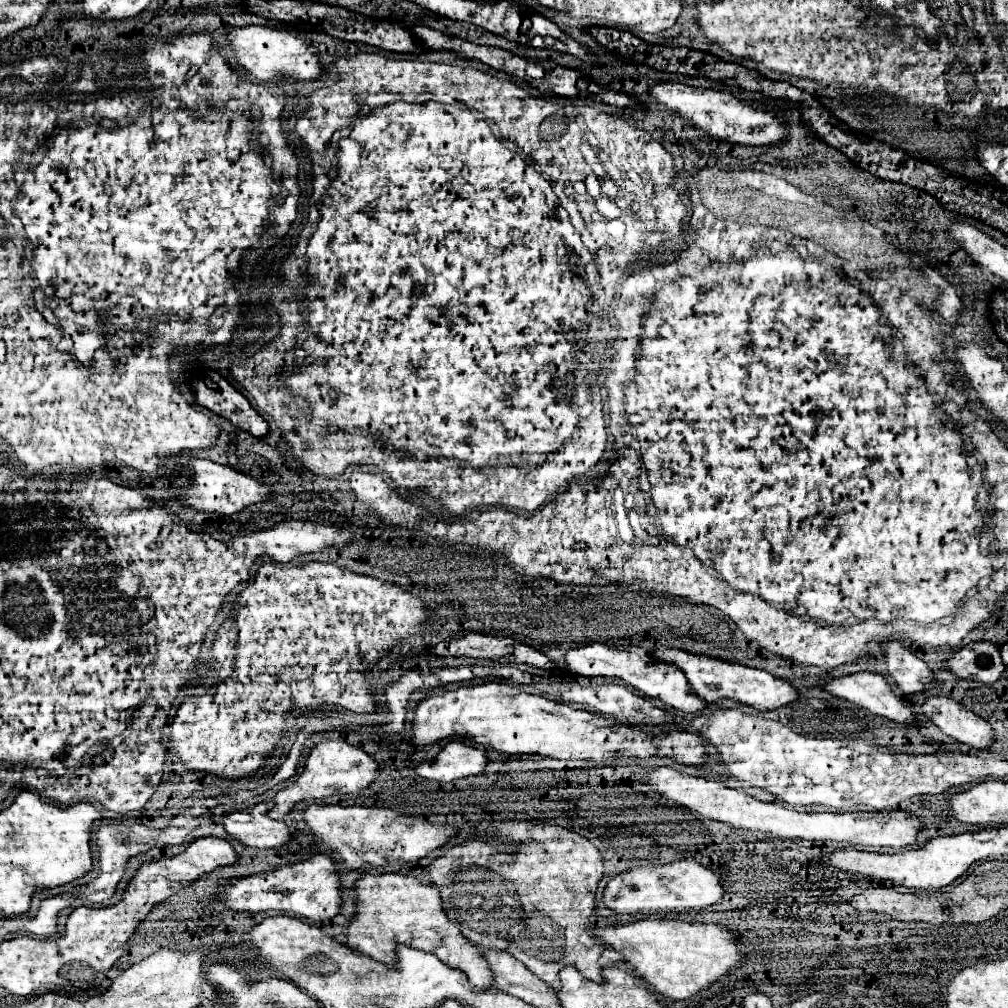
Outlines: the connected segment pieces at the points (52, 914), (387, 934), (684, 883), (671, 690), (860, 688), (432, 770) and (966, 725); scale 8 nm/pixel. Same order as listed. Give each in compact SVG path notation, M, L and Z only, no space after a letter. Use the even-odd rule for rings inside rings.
M45 898L39 904L37 916L23 920L23 930L31 932L33 936L51 936L51 934L55 934L57 914L63 908L67 908L67 900L65 898Z
M395 872L385 874L363 874L355 888L355 916L351 918L345 934L345 944L361 954L367 954L383 964L393 964L395 946L405 944L423 952L431 952L441 962L457 968L469 976L469 982L479 988L493 986L487 962L481 958L481 950L463 938L457 922L449 922L443 908L439 892L433 886L423 886L413 876L403 876Z
M679 860L659 866L639 866L635 870L627 870L613 876L603 890L603 904L619 914L635 914L647 910L701 910L721 900L723 888L719 884L717 874L695 860Z
M585 644L585 646L577 646L565 652L565 664L573 674L581 674L581 676L609 676L609 678L617 678L623 680L625 684L633 686L635 690L639 690L645 696L653 696L663 700L667 706L683 710L683 712L697 712L701 710L707 702L701 702L687 684L687 678L681 674L679 668L669 666L669 664L657 664L651 660L649 652L641 646L615 646L615 644Z
M857 672L849 676L839 676L829 682L819 684L831 696L853 702L861 708L867 708L873 714L885 716L899 724L913 724L915 716L911 708L899 700L889 688L887 680L873 672Z
M447 742L441 752L437 754L435 760L425 760L417 766L413 766L413 770L429 780L437 780L437 782L451 782L469 774L481 774L485 772L485 764L487 764L487 752L467 746L463 742Z
M929 696L923 702L923 716L927 716L943 734L977 750L989 748L993 742L991 726L947 696Z

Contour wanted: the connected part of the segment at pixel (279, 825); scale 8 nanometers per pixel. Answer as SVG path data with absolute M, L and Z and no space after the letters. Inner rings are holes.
M245 810L231 812L223 826L227 834L243 846L279 848L289 842L289 828L279 820L267 818L265 814L253 814Z

